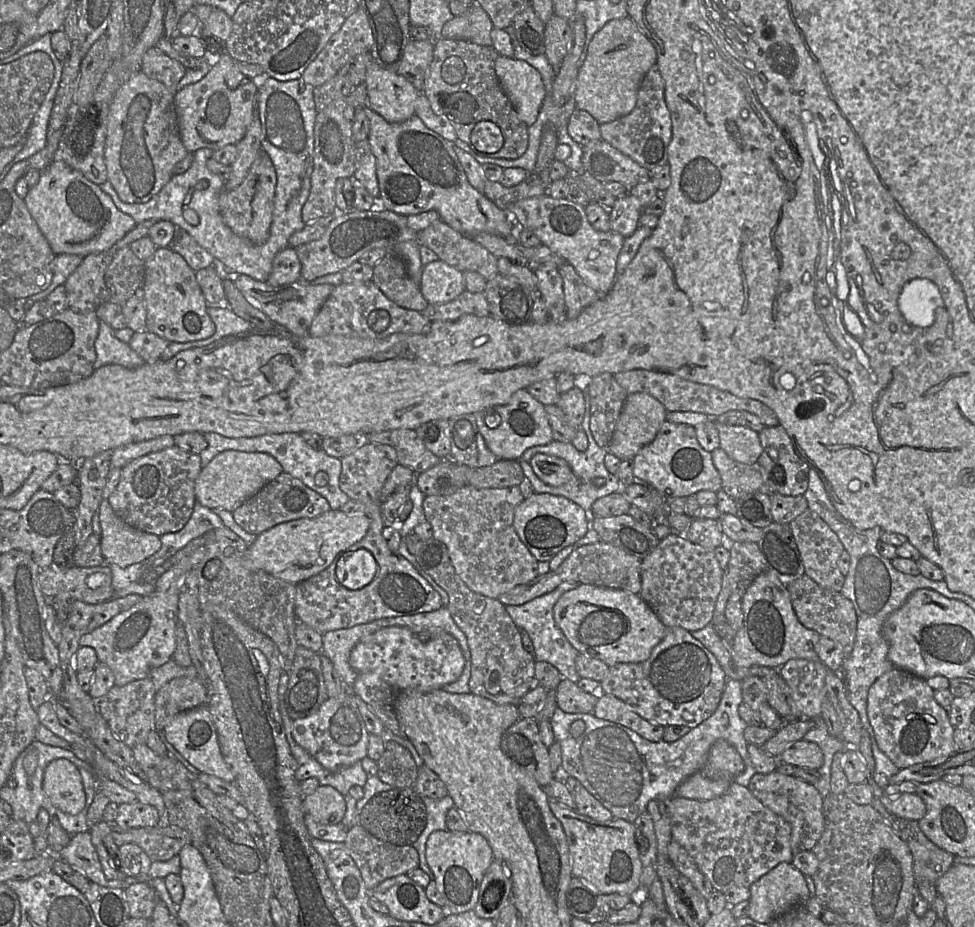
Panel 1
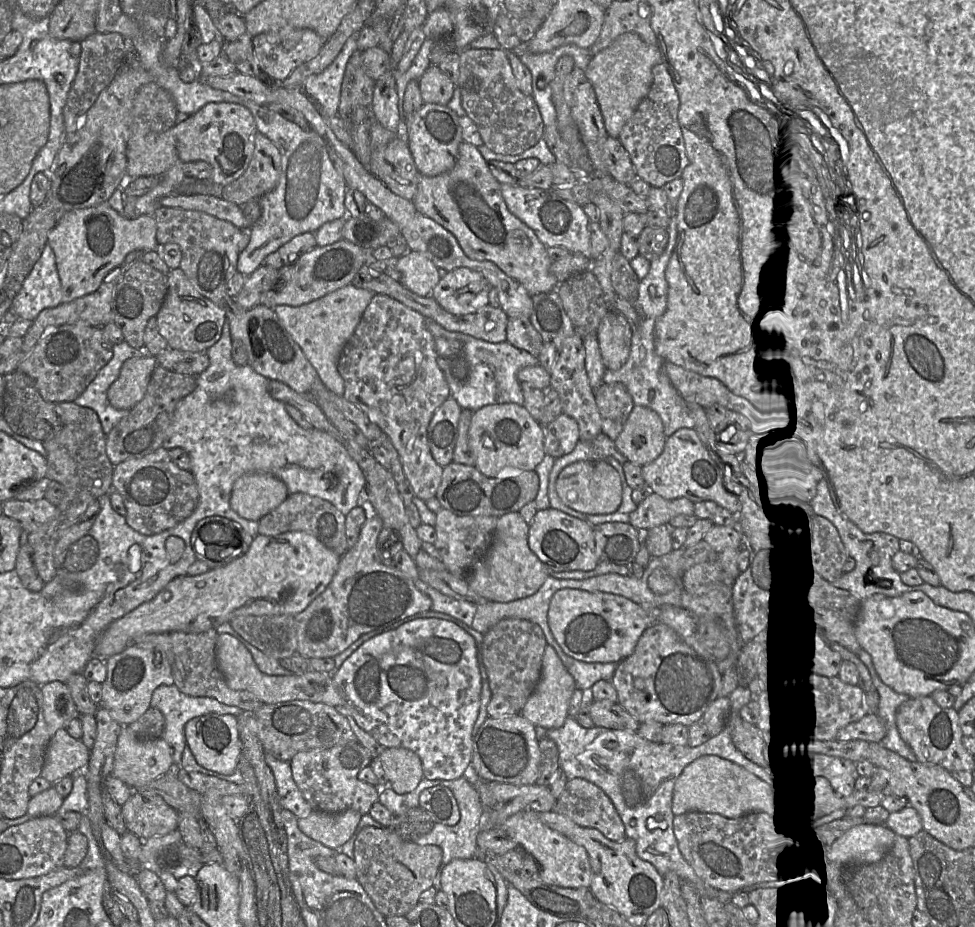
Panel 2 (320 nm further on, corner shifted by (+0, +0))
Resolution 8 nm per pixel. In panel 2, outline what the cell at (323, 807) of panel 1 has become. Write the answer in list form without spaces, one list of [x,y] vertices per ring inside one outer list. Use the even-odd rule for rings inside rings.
[[[352,809],[339,813],[312,810],[307,817],[298,819],[298,827],[308,837],[339,852],[339,848],[353,836],[361,816]]]

